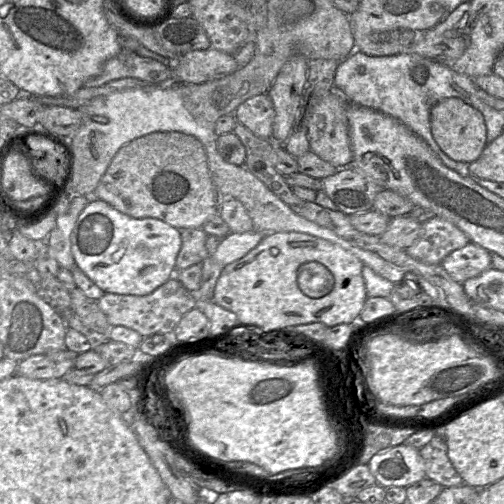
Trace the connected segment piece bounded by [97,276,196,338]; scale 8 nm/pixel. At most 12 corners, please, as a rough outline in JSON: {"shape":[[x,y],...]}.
{"shape":[[173,276],[148,295],[104,293],[111,326],[173,334],[196,307]]}

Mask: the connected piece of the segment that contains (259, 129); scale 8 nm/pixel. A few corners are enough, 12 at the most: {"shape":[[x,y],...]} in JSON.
{"shape":[[267,94],[249,98],[233,115],[271,140],[275,110]]}

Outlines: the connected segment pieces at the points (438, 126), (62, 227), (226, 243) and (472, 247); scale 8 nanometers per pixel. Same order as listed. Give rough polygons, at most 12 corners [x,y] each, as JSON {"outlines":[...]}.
{"outlines":[[[460,98],[433,106],[441,151],[470,164],[487,145],[483,115]],[[73,195],[46,240],[60,268],[76,265],[71,233],[88,198]],[[256,229],[228,233],[210,256],[222,267],[256,247]],[[470,242],[441,265],[462,284],[491,268],[488,250]]]}

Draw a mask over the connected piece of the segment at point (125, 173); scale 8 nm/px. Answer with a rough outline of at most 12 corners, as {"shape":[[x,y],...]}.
{"shape":[[174,130],[122,146],[94,196],[180,231],[219,211],[203,144]]}

